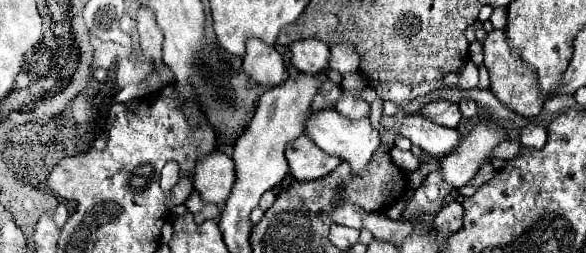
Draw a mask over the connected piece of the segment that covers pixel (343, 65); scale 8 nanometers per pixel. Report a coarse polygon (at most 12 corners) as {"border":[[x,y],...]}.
{"border":[[351,44],[331,46],[329,70],[349,74],[359,68]]}

